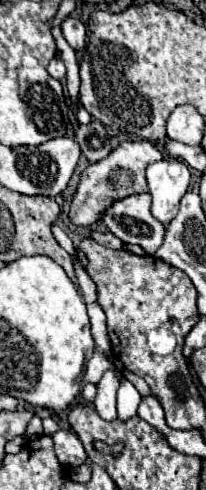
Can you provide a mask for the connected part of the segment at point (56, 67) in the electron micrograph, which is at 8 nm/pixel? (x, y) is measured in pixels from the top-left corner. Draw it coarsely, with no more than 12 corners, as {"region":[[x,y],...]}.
{"region":[[59,57],[49,61],[47,71],[55,79],[65,77],[65,65]]}

